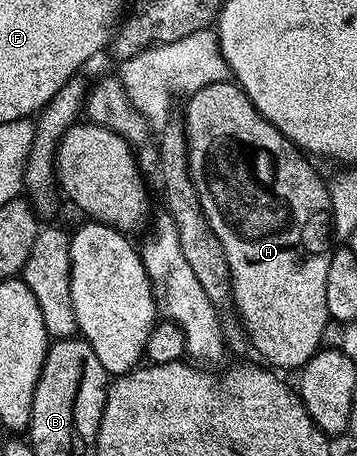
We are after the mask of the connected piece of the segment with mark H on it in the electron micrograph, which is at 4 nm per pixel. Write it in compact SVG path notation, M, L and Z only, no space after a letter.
M236 82L208 83L194 92L183 118L189 172L195 193L199 193L199 205L203 205L203 213L207 221L211 221L211 229L215 229L215 237L219 237L223 253L227 255L233 307L254 349L266 359L262 359L266 364L277 369L300 369L321 347L323 327L330 321L327 265L333 219L326 180L321 180L320 173L308 163L306 152L283 137L283 133L255 109Z

